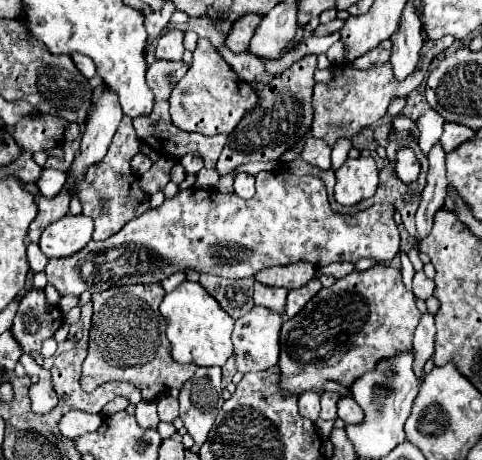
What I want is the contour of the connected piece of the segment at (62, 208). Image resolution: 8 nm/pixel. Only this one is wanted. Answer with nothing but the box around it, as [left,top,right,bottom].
[29,191,69,243]

